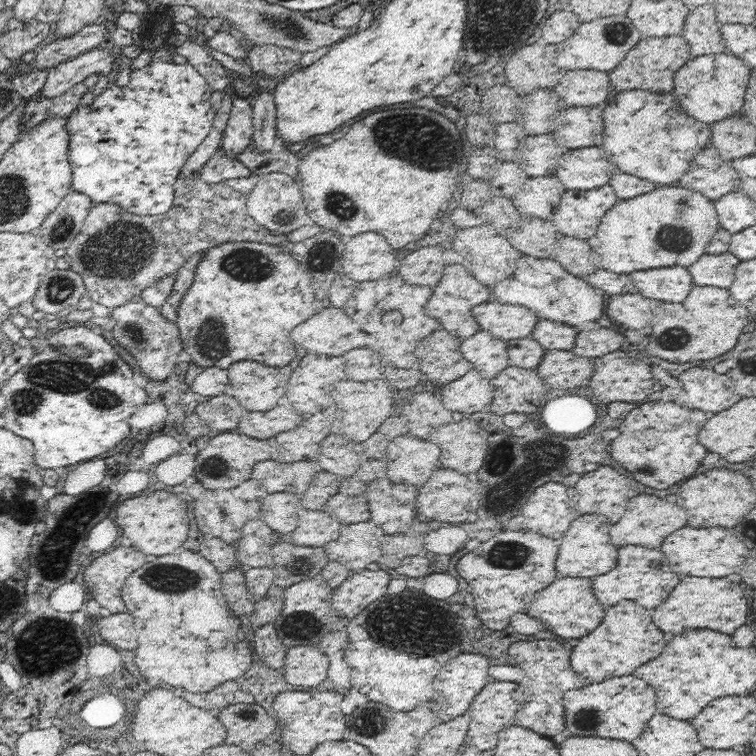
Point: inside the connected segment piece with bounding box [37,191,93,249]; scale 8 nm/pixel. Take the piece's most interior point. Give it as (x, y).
(59, 228)

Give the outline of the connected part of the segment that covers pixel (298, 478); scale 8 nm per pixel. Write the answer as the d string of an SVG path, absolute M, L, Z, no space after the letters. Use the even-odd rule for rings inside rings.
M274 459L260 461L252 466L250 478L258 481L266 492L288 492L300 495L308 488L317 470L309 461L278 464Z

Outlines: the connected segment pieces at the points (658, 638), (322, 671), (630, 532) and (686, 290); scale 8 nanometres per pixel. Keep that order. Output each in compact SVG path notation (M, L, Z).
M624 600L606 610L602 624L594 632L578 640L572 650L570 664L572 670L586 676L590 682L604 682L612 676L632 674L638 666L646 664L648 660L654 660L664 650L664 646L664 632L654 626L648 610L638 606L636 602Z
M292 646L286 651L282 668L285 679L294 686L318 686L326 680L328 655L318 646Z
M642 494L642 496L636 496L628 502L626 514L610 530L610 540L612 540L614 546L636 544L636 546L646 546L646 548L658 548L668 534L686 526L686 522L688 522L688 514L684 512L684 508L680 508L676 504L670 504L662 498Z
M680 266L640 270L629 278L632 278L633 292L655 303L682 302L695 286L689 270Z

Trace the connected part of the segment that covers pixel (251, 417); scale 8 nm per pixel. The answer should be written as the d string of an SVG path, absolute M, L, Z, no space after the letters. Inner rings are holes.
M276 406L268 412L241 412L240 421L234 432L257 439L270 439L280 432L292 430L300 424L300 416L286 406Z

